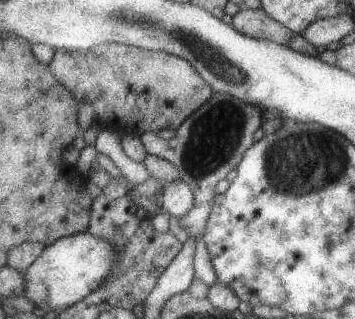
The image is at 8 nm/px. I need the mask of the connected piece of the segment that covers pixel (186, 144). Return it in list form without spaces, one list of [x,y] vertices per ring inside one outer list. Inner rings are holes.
[[[217,92],[182,124],[175,138],[164,139],[158,132],[142,133],[149,153],[175,163],[184,181],[196,192],[197,206],[187,216],[178,219],[189,235],[204,235],[217,204],[218,183],[226,179],[234,169],[239,169],[246,152],[258,141],[264,125],[262,115],[266,111],[239,97]]]

